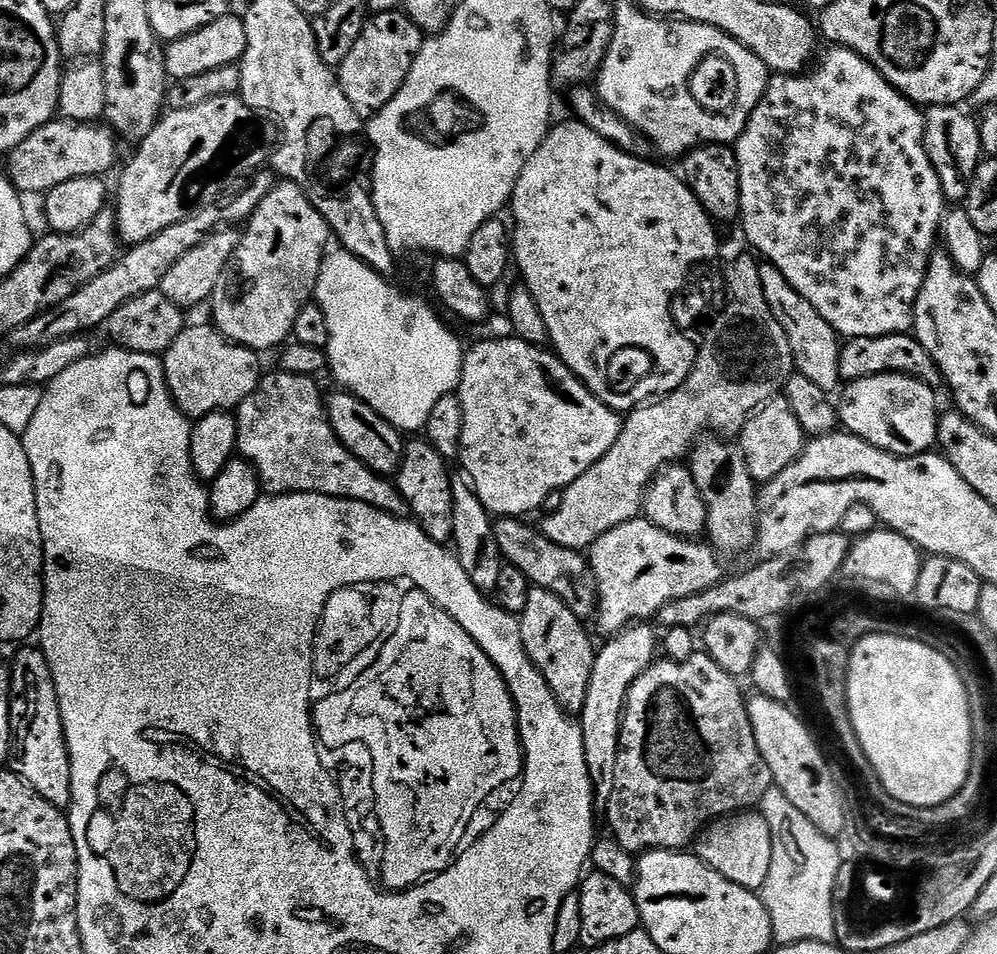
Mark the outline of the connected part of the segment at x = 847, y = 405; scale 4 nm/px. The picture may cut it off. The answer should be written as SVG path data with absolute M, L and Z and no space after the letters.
M886 372L874 378L853 380L843 392L844 397L838 400L839 423L853 436L862 437L867 444L873 444L892 456L920 456L936 444L938 392L915 376Z

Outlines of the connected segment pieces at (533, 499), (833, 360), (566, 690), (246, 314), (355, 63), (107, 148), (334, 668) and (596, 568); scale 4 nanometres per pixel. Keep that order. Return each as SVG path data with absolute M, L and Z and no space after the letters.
M509 338L509 340L480 340L473 348L469 347L464 354L464 365L460 375L460 386L458 395L462 402L462 442L460 443L459 463L464 463L463 475L470 481L472 489L478 494L482 506L496 518L524 518L527 512L543 509L546 498L555 492L563 492L569 488L574 481L582 478L614 442L618 442L620 425L622 423L621 413L616 412L613 408L607 408L600 399L598 399L591 390L588 389L573 374L570 369L562 363L555 351L539 344L531 344L525 340Z
M767 262L761 263L760 273L762 294L766 294L766 306L770 306L770 314L778 318L778 326L786 330L795 371L801 376L810 378L810 382L814 382L814 386L818 386L823 392L835 393L835 388L839 389L842 384L838 370L841 337L836 335L830 322L826 322L826 318L822 318L822 314L818 314L818 310L814 310L814 306L810 306L810 302L806 302L806 298L802 298L802 294L798 294L798 290L790 286L790 282L786 282L778 266Z
M532 588L530 599L526 602L526 610L518 613L522 630L522 646L526 646L526 654L534 666L546 678L546 686L554 694L558 706L562 706L569 714L579 714L586 706L586 690L590 690L590 674L594 670L594 658L597 649L592 648L592 640L588 637L585 621L580 620L558 598L558 594L550 594L550 590Z
M291 182L277 183L268 191L266 198L262 198L258 210L254 210L246 222L238 250L234 250L222 278L218 278L218 286L210 301L211 323L226 339L252 348L257 354L264 354L267 348L279 349L292 335L298 310L313 299L320 267L330 248L328 240L330 244L326 222L322 214L314 210L307 191Z
M403 11L378 12L368 19L358 42L354 42L350 55L346 57L346 62L342 62L338 69L342 90L346 98L350 98L350 106L354 106L359 116L376 116L378 110L382 110L382 106L386 106L386 102L398 94L425 39L425 33Z
M53 118L38 130L34 130L34 134L30 134L13 152L7 153L6 175L16 187L17 192L21 194L27 194L27 192L47 194L50 190L54 190L54 186L62 186L62 182L70 182L74 178L91 176L104 178L116 164L116 140L118 141L117 133L113 132L107 123L80 124L76 120Z
M410 578L401 580L390 580L387 582L377 582L374 584L354 584L337 592L326 602L326 610L320 619L320 627L316 630L316 642L312 649L312 666L317 677L320 676L324 682L331 682L334 677L342 678L342 689L352 686L350 674L357 678L362 678L364 672L368 672L376 662L376 650L378 646L391 643L394 638L396 622L386 622L386 620L404 619L404 608L406 599L413 593Z
M643 518L622 522L622 526L614 526L614 530L602 534L602 538L598 538L598 542L594 542L587 553L588 563L591 564L596 579L596 589L600 592L594 627L601 632L601 637L611 638L633 622L651 621L660 613L662 606L678 598L698 594L725 579L726 571L724 572L723 566L720 565L721 557L717 549L707 543L699 544L700 542L696 538L670 534Z

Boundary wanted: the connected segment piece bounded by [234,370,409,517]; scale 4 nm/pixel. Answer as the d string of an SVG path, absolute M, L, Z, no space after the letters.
M275 371L269 376L267 373L256 392L247 396L234 412L238 426L237 453L254 466L261 489L270 496L313 492L362 502L393 516L407 517L408 504L393 481L371 472L333 434L326 400L322 392L320 396L317 381L310 376Z

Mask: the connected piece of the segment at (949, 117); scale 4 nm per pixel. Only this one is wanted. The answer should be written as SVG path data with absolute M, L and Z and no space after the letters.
M947 104L934 106L924 112L924 145L926 154L938 174L945 201L962 202L968 197L970 182L974 182L974 170L980 165L980 126L975 115L967 116L963 107Z

